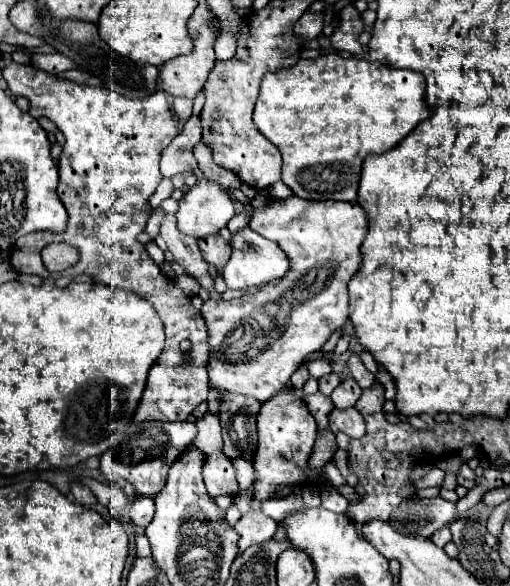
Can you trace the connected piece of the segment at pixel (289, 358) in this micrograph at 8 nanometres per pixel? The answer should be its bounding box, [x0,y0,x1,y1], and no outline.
[200,196,368,402]

